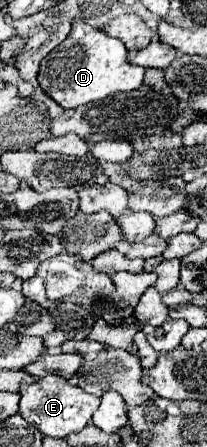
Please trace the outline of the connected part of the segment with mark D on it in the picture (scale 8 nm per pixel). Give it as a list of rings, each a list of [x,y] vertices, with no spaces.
[[[74,19],[70,35],[40,63],[38,83],[40,87],[64,109],[76,109],[92,101],[106,99],[120,91],[140,89],[144,83],[144,67],[136,67],[128,61],[128,49],[120,39],[106,35],[82,19]]]

